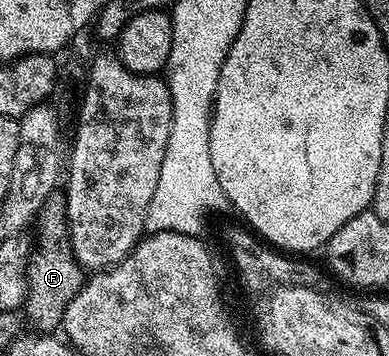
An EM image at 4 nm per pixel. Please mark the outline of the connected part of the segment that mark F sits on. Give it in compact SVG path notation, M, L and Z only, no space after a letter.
M51 197L43 205L40 215L35 220L35 228L37 227L37 239L35 235L35 246L32 248L29 257L29 269L26 271L27 277L27 293L25 294L25 302L23 304L24 318L34 323L36 330L41 333L53 333L61 326L61 318L67 309L67 305L81 291L81 286L85 284L87 278L86 272L83 270L77 258L73 256L73 250L69 244L69 222L65 216L65 201L61 197Z

